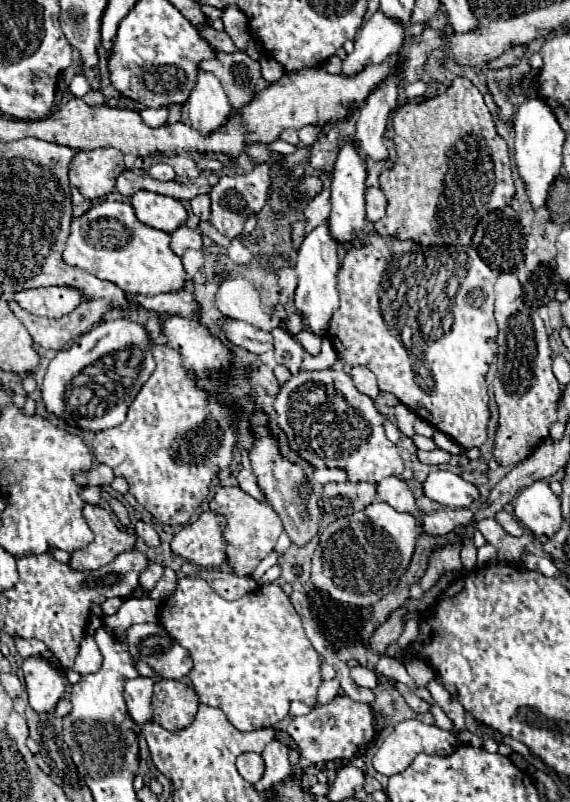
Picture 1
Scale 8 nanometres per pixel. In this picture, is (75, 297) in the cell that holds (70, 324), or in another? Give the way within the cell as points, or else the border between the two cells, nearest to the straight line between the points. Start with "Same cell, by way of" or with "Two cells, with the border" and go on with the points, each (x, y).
Two cells, with the border (11, 298), (16, 300), (24, 310), (36, 314), (36, 316), (46, 318), (66, 316), (66, 314), (70, 314), (82, 302), (87, 300)

